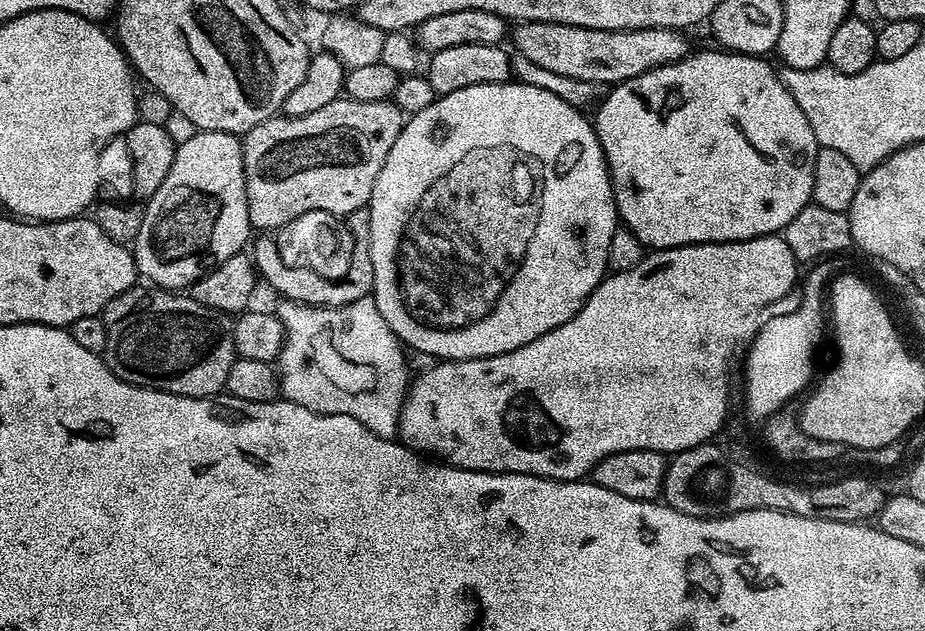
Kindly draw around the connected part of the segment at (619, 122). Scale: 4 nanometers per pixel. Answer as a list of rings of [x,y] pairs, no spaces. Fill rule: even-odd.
[[[731,50],[716,51],[720,52],[693,51],[683,60],[676,60],[673,64],[663,64],[662,67],[652,68],[638,78],[624,80],[621,84],[615,85],[609,91],[612,93],[605,100],[603,97],[595,109],[597,110],[596,116],[594,115],[596,137],[608,163],[608,173],[612,179],[619,219],[623,227],[629,228],[645,249],[681,248],[687,244],[730,244],[733,240],[753,240],[759,236],[774,236],[783,233],[784,227],[811,201],[818,145],[810,122],[806,122],[806,114],[802,114],[798,102],[794,102],[781,73],[775,72],[767,64],[767,59],[745,56],[743,52]]]

